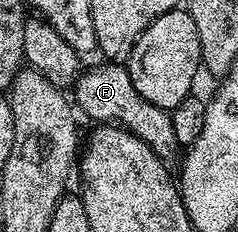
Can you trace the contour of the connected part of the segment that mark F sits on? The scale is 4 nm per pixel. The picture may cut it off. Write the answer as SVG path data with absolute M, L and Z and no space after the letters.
M106 60L101 64L103 66L94 66L87 74L86 71L79 73L78 81L72 87L72 98L77 109L82 109L88 117L95 118L95 123L117 124L124 130L130 130L137 138L148 143L152 152L156 152L156 156L163 162L173 163L173 158L179 157L180 147L176 132L172 129L170 111L156 108L156 104L148 104L148 100L144 100L144 96L136 92L125 65L114 60Z

